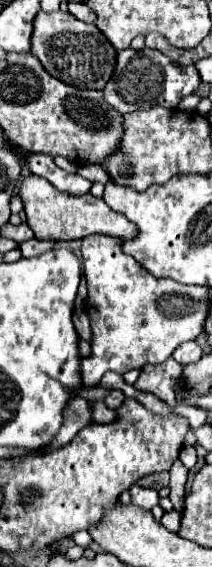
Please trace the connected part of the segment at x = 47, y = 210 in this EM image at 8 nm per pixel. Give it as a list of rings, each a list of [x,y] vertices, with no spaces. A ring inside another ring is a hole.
[[[29,175],[23,179],[19,195],[25,205],[27,223],[33,229],[35,237],[41,241],[73,241],[73,239],[83,239],[87,235],[93,235],[93,233],[103,233],[103,235],[119,237],[119,239],[131,239],[131,235],[137,235],[135,223],[111,211],[111,207],[107,207],[103,199],[91,197],[89,193],[81,197],[67,195],[55,189],[51,183],[47,183],[47,179],[41,179],[37,175]]]

